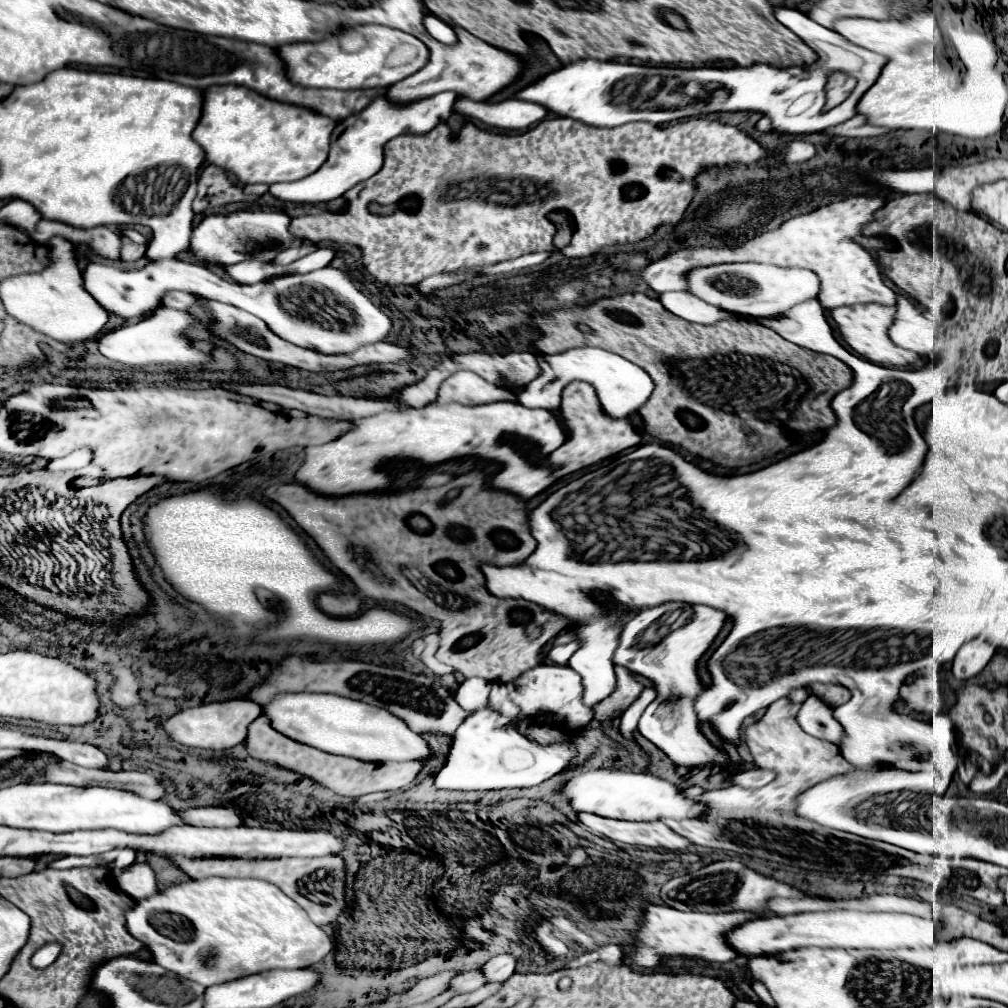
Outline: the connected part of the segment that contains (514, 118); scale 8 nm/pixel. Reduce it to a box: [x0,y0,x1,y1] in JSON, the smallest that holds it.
[455,98,547,130]

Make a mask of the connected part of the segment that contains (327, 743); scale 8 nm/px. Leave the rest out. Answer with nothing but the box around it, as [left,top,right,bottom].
[263,694,435,762]

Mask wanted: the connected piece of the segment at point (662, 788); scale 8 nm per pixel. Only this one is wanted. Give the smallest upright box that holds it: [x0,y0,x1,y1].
[563,768,703,820]

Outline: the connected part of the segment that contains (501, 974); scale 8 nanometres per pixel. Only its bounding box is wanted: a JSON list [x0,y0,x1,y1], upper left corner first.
[481,954,515,984]

